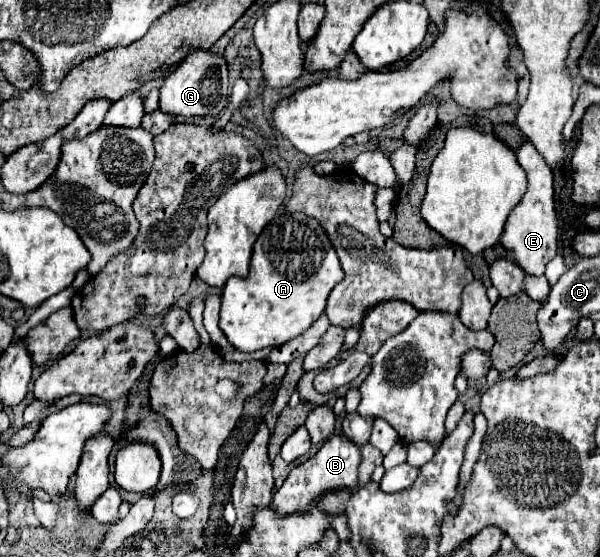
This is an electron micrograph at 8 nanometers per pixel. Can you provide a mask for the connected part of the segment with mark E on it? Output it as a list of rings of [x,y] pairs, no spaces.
[[[526,141],[518,151],[516,151],[518,163],[526,171],[528,177],[528,189],[518,201],[516,209],[510,211],[510,217],[506,219],[504,233],[500,237],[500,245],[508,251],[514,253],[514,263],[522,267],[528,275],[544,275],[546,263],[556,255],[558,249],[558,213],[554,207],[554,187],[552,187],[552,171],[544,157],[534,151],[534,145]]]

